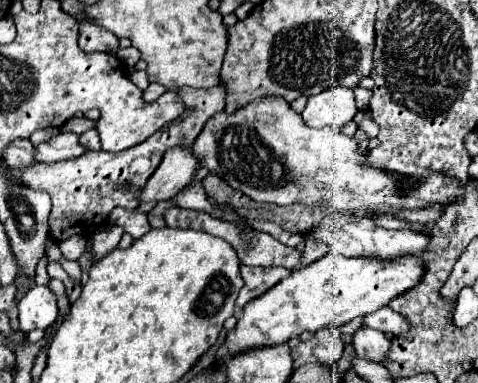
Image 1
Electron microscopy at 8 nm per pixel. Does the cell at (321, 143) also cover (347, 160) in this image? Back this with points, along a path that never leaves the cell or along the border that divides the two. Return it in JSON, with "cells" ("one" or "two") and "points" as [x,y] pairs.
{"cells":"one","points":[[337,146]]}

